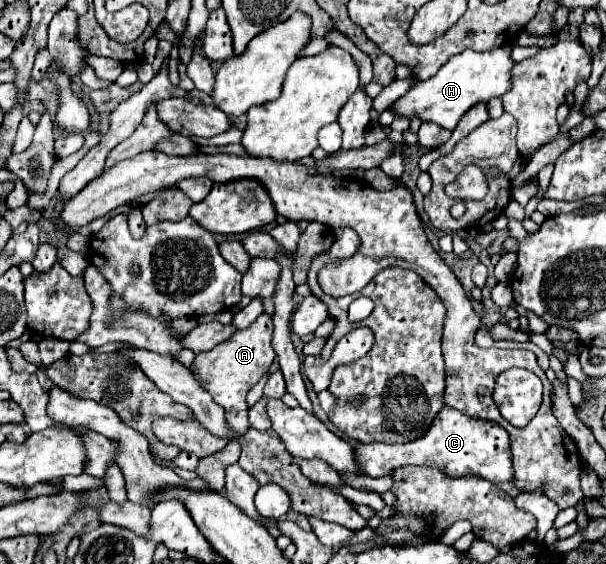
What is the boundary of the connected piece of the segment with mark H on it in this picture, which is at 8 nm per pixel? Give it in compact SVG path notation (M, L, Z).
M504 44L492 52L474 52L464 50L462 54L450 58L436 76L428 80L418 80L402 98L392 104L394 116L420 118L420 122L434 122L446 130L454 130L456 122L476 104L488 102L494 96L502 96L508 92L508 84L512 86L510 70L514 62L510 58L510 44Z

